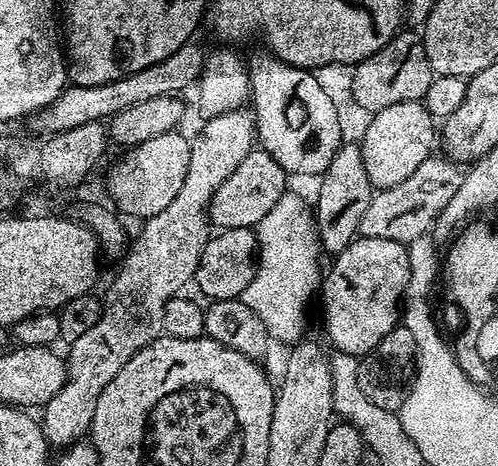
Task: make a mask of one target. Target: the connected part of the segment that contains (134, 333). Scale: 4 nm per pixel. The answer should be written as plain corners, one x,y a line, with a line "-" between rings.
249,108
233,109
201,123
202,130
193,134
190,143
188,175
184,175
184,184
176,191
176,199
172,199
160,215
152,215
141,222
142,230
135,241
133,238
129,242
121,258
122,266
104,296
100,319
96,319
80,339
69,342
70,357
65,358
66,382
41,410
42,433
51,446
72,445
89,434
96,399
100,399
104,387
116,379
120,367
124,367
132,355
159,336
164,303
179,296
185,290
182,288
194,280
200,255
212,236
212,222
208,216
212,195
220,183
244,163
256,145
254,115

